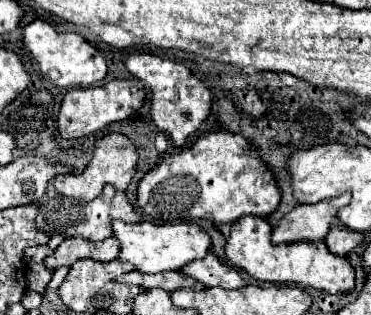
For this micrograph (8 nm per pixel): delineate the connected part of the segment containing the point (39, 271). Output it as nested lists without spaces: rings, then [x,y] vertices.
[[[37,263],[37,265],[31,265],[25,273],[25,281],[27,281],[27,287],[37,291],[37,293],[45,293],[47,291],[47,285],[53,277],[53,269],[47,269],[45,263]]]

